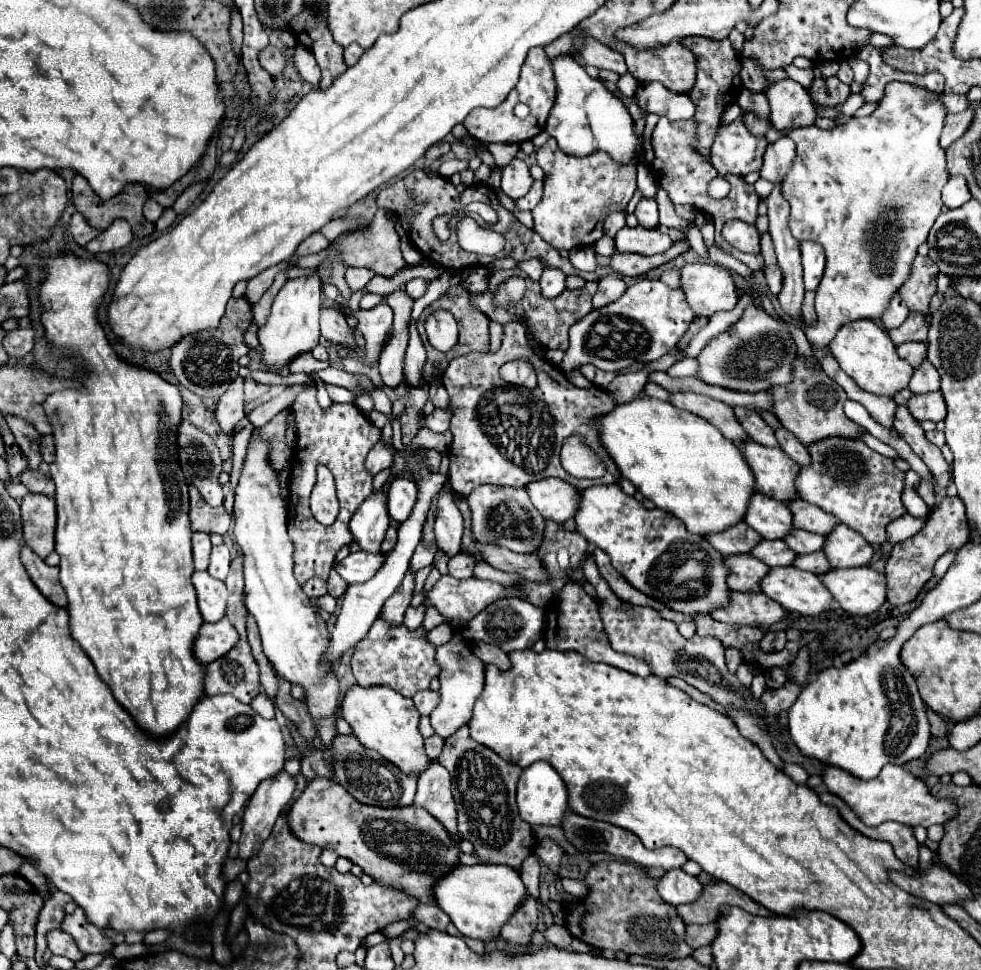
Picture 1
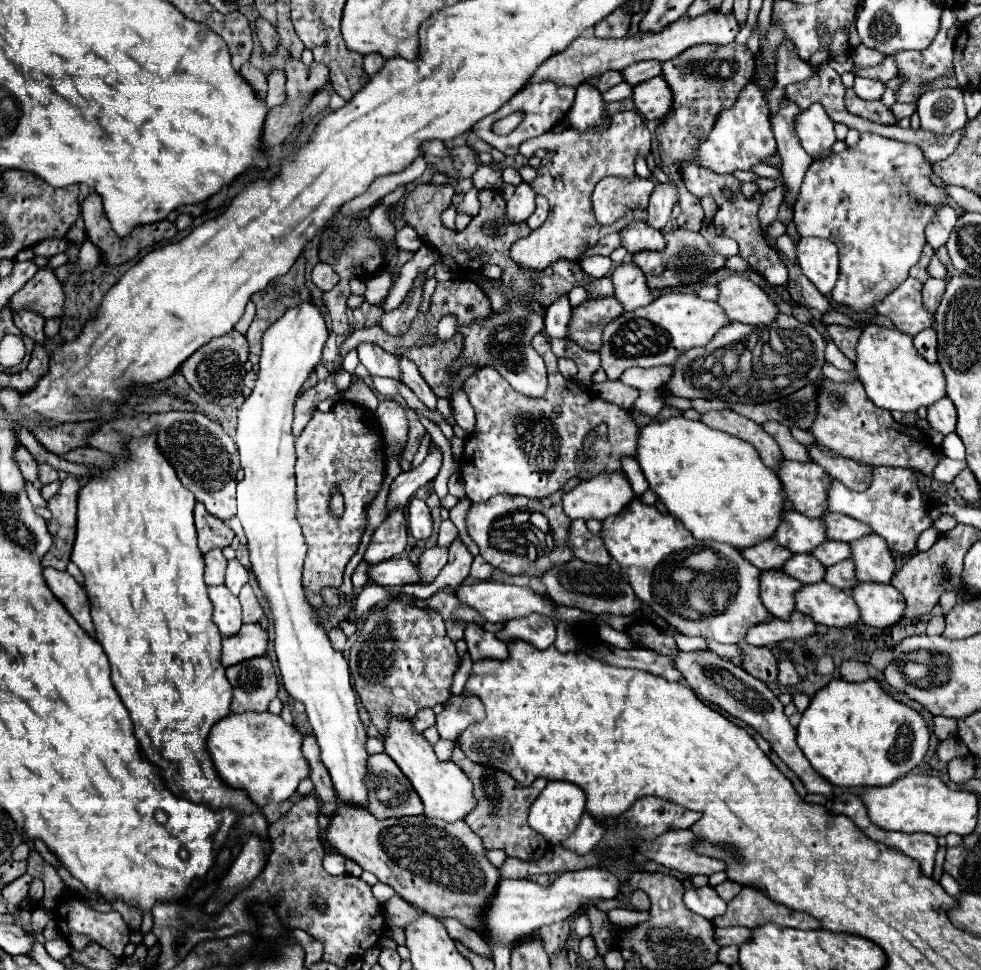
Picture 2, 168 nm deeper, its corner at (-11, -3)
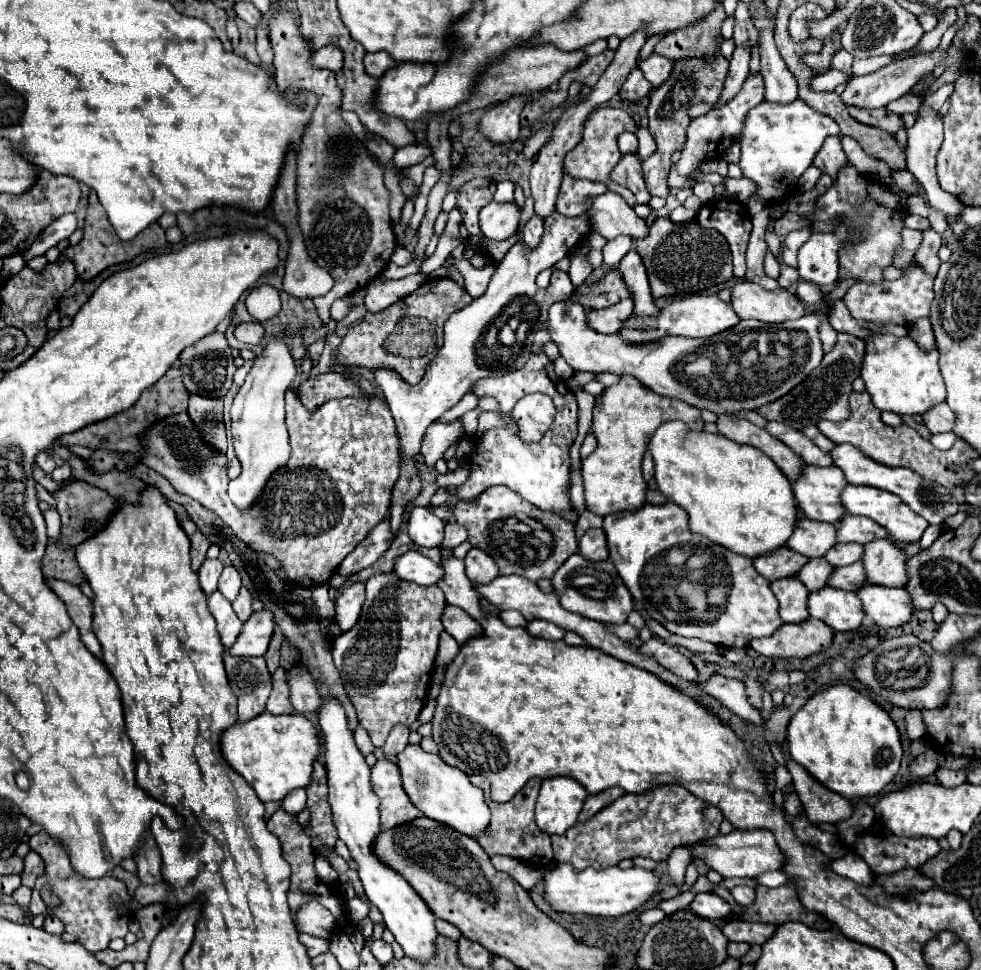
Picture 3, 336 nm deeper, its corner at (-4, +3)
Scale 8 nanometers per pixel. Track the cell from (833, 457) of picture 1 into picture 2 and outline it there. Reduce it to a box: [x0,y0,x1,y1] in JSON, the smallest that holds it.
[829,468,933,554]

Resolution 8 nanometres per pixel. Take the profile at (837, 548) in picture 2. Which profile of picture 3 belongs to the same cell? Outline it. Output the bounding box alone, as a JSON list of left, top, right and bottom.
[824,544,862,566]

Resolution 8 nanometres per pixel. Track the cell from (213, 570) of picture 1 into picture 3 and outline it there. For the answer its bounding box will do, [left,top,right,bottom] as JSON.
[218,566,240,602]

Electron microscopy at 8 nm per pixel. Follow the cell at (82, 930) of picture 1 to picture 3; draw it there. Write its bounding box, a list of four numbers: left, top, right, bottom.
[28,832,140,952]

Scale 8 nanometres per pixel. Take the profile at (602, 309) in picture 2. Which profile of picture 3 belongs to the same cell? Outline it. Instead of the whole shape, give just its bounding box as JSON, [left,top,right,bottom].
[586,298,632,334]

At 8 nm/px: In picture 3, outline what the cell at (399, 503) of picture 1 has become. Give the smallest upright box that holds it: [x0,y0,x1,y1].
[408,508,444,546]

